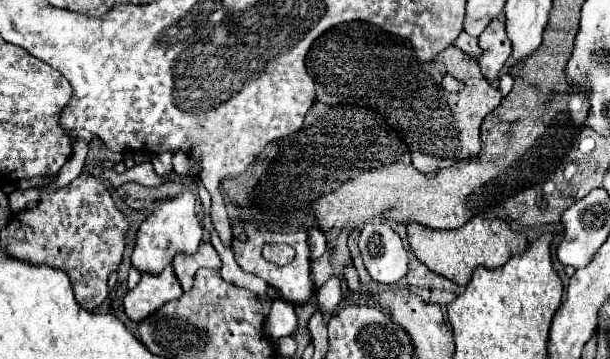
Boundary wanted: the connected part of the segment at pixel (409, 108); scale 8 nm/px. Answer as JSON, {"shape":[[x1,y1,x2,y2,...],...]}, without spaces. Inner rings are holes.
{"shape":[[348,22,324,32,306,54,306,70,316,82,316,96,324,104,332,104,332,108,368,108,368,112,380,114,388,124,394,122,394,130,404,138,412,152,412,162,420,172,432,174,440,168,448,168,480,150,480,124,486,114,490,114,502,100,498,88,488,84,482,76,478,62,472,56,464,56,460,48,450,46,442,52,438,62,426,64,420,62,406,38,392,36,374,24,368,22],[448,72,454,78,464,82,464,90,458,94,450,94,442,90,442,74]]}

